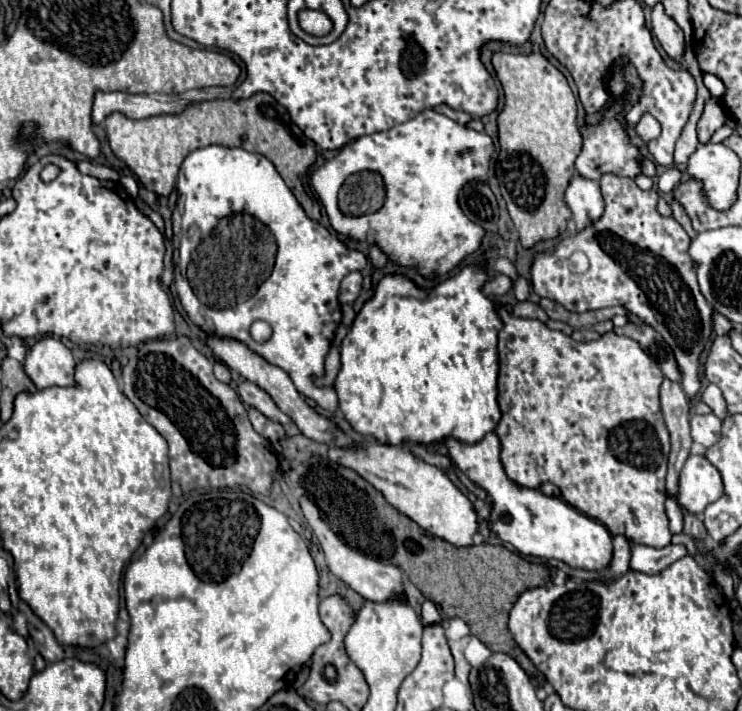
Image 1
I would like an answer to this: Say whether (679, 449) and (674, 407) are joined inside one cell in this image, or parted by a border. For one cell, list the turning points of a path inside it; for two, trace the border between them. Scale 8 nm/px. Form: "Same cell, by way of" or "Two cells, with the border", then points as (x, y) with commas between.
Same cell, by way of (675, 428)

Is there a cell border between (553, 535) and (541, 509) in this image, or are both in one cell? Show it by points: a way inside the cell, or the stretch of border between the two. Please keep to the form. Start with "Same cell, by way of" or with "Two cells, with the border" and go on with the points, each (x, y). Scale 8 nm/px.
Same cell, by way of (562, 530)

